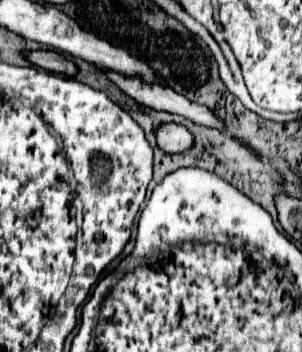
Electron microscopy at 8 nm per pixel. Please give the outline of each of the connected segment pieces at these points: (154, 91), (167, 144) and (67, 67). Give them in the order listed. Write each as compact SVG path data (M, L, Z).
M105 72L105 74L113 84L117 84L117 88L121 88L121 92L125 92L137 104L145 104L145 108L163 110L163 112L171 112L171 114L181 114L181 116L189 118L191 122L211 126L211 128L217 128L217 130L223 132L221 122L213 116L213 112L209 108L189 102L185 96L173 92L167 86L141 84L141 80L137 80L137 76L127 78L127 76L121 76L117 72Z
M163 124L157 132L157 146L171 154L171 152L183 152L193 144L193 136L185 126L179 124Z
M35 50L35 52L23 52L25 60L43 68L43 70L49 70L49 72L61 72L61 74L67 74L67 76L75 76L77 74L77 66L69 60L65 60L61 54L53 52L53 50Z

